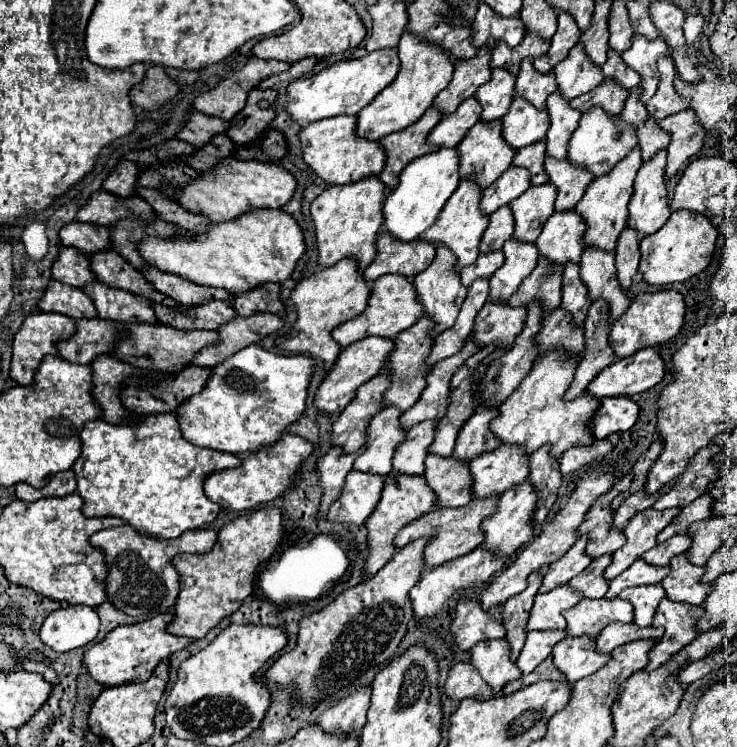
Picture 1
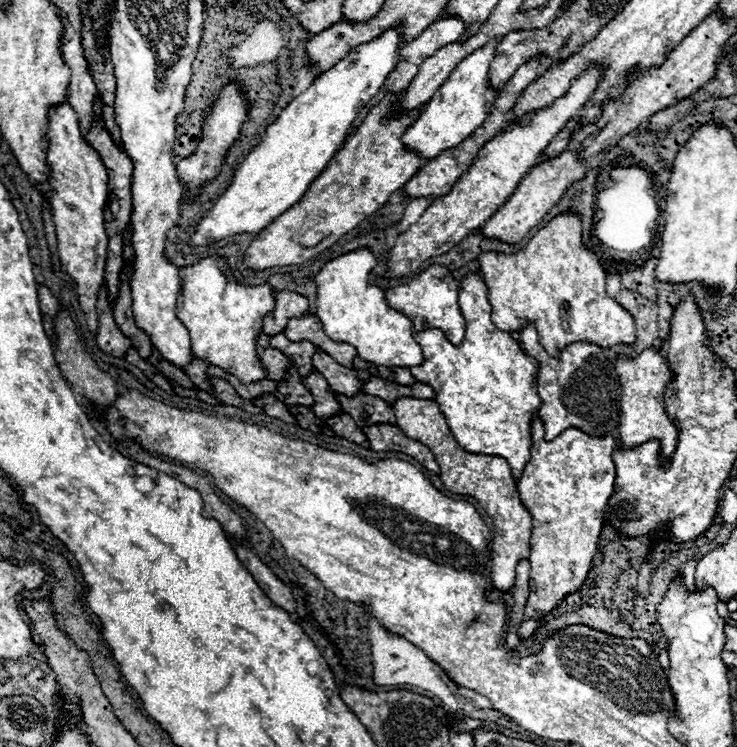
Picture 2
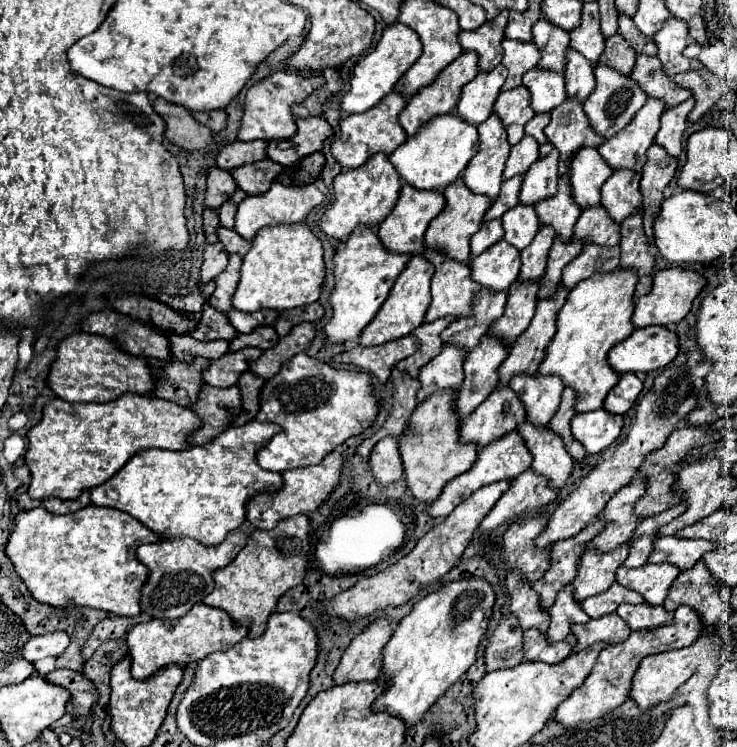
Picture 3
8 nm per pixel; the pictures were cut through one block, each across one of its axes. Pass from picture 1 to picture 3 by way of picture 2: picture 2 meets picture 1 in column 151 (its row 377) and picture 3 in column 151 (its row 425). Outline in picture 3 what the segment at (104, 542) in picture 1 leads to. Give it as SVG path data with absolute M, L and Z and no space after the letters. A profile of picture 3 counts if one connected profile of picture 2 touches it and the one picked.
M232 530L226 540L218 546L202 546L192 538L176 538L162 540L156 544L142 544L136 550L136 558L148 568L148 580L140 590L140 606L142 612L152 618L180 618L194 604L202 602L214 590L212 572L216 568L228 566L236 554L244 548L248 536L242 530Z

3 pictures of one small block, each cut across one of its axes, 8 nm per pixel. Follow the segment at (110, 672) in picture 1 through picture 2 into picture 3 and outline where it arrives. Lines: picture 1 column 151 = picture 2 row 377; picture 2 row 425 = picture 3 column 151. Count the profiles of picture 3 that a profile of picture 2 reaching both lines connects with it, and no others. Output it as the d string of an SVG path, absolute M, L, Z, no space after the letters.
M198 604L178 620L150 620L136 624L126 634L128 654L132 658L132 676L144 680L162 666L186 666L190 662L198 662L212 652L224 652L232 648L244 636L246 630L234 626L234 622L228 620L228 614L224 614L220 608L210 608L206 604Z

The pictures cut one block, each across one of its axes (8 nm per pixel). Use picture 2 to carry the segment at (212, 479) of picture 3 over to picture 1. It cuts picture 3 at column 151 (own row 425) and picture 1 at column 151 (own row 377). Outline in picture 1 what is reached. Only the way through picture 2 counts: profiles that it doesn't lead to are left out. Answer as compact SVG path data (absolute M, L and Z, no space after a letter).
M144 414L132 416L124 424L110 424L100 418L90 420L84 424L80 434L82 454L72 466L76 480L78 480L78 494L82 496L82 514L86 518L102 518L102 516L116 516L132 526L136 532L154 538L178 538L186 530L200 528L210 524L220 506L206 498L202 490L202 482L208 474L224 468L234 468L240 464L238 456L208 448L192 446L178 430L178 422L174 414Z

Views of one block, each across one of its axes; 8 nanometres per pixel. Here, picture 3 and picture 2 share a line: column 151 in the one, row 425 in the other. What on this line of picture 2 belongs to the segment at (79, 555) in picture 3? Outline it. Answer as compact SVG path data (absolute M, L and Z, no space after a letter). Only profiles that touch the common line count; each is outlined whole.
M538 414L530 422L532 446L530 460L518 480L518 490L524 506L532 514L530 538L530 596L520 622L520 638L530 638L538 620L554 610L562 598L582 588L596 542L604 524L606 504L614 492L614 462L612 452L616 442L612 436L588 436L578 428L566 428L558 438L546 442L544 426Z

